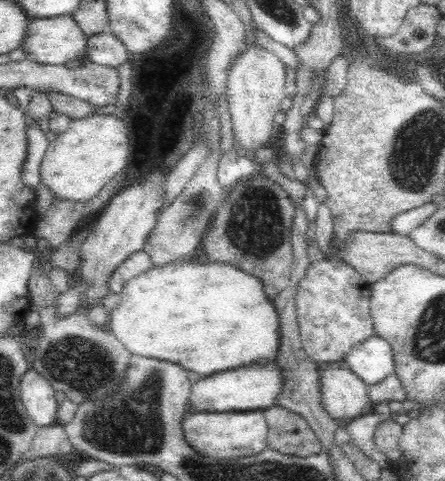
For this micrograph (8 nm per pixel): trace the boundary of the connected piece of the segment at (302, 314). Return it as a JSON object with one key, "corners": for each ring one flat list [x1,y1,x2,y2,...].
{"corners":[[325,257,310,262,294,300,302,346,308,357,319,365,344,361,354,345,375,336,370,302,370,283,348,263]]}

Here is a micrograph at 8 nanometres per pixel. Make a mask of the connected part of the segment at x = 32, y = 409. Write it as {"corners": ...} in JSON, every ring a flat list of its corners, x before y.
{"corners":[[33,368,20,380,20,398,28,416,39,427,56,423,58,401,53,386]]}

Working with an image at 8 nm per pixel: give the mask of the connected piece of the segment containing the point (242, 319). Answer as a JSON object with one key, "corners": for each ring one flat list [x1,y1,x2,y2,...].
{"corners":[[174,261,162,266,152,266,147,271,133,276,119,293,120,304,109,314,109,320,106,324,107,330,112,331,119,342,128,349,132,355,140,355,148,358,165,359,174,361,186,370,192,370,201,377,210,376,211,374,224,372,224,370,234,370,242,366,252,366,252,364,274,364,276,354,280,348,280,319,276,313,274,303,266,297,262,281,250,273,244,273,238,270,236,266,228,262,210,261,203,264,198,261]]}

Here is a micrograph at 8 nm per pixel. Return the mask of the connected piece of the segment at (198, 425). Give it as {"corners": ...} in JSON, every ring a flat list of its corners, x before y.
{"corners":[[262,410,230,412,192,412,184,418,182,430,186,441,200,453,216,459,237,459,252,456,264,450,268,425]]}

